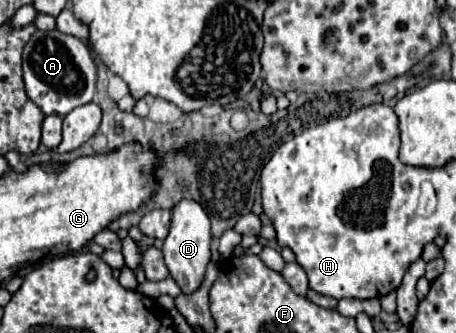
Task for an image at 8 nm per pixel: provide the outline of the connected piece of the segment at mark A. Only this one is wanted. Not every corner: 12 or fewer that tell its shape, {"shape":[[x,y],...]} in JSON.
{"shape":[[35,30],[23,48],[27,96],[43,114],[91,102],[85,42]]}

